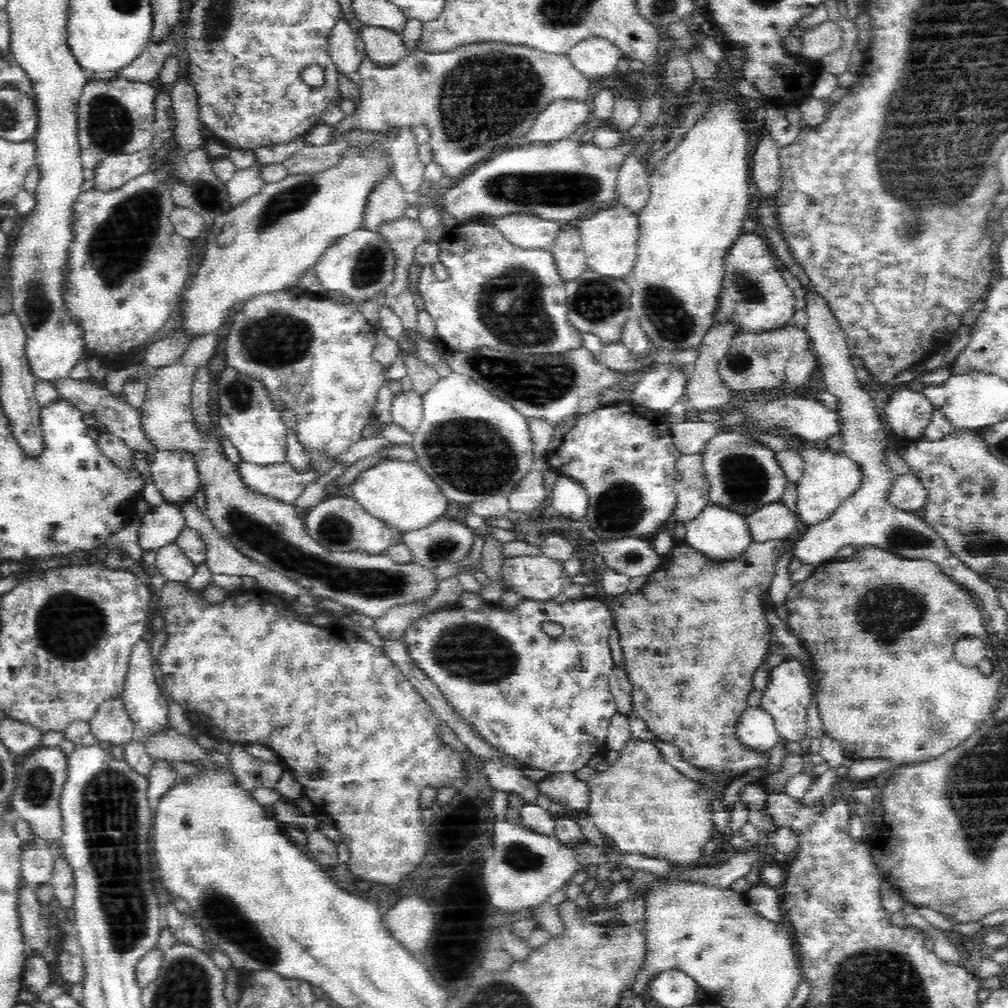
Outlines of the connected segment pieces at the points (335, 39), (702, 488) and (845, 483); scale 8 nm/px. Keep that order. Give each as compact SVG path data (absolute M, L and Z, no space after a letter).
M343 18L332 28L328 40L328 52L337 66L337 72L349 77L359 70L364 57L358 36Z
M684 454L678 458L676 469L676 506L672 522L686 526L709 503L709 483L705 478L703 454Z
M820 446L798 450L797 455L801 458L804 469L800 480L796 482L798 496L796 517L808 526L820 524L828 520L842 503L859 491L864 480L863 469L852 460L852 457L844 455L841 451L832 451Z

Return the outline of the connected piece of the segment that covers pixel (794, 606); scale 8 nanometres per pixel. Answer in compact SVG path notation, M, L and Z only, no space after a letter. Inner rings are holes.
M866 544L865 546L860 546L857 548L857 551L858 552L856 552L856 555L853 556L853 558L850 558L850 560L846 560L846 562L840 562L836 559L828 561L824 566L817 567L816 571L813 571L812 574L806 578L806 580L794 583L792 590L790 590L790 592L788 592L788 596L786 596L786 602L784 602L784 605L786 605L786 608L789 612L787 621L788 628L790 628L790 632L792 632L796 638L800 638L802 646L806 648L806 652L808 652L808 654L810 654L810 658L812 658L812 668L814 668L814 672L806 672L804 669L804 674L808 675L809 686L812 687L812 699L816 698L816 704L818 704L823 732L824 734L830 736L830 738L837 740L838 744L840 744L842 747L842 751L844 751L844 756L852 760L861 758L886 758L888 761L894 762L894 764L910 764L910 762L928 761L930 758L942 756L942 754L944 754L944 752L946 752L946 750L949 748L954 748L955 746L962 744L962 742L965 740L968 740L968 737L972 736L972 734L976 732L976 729L980 727L983 722L993 714L996 704L998 703L996 695L999 690L999 686L1001 685L1001 673L1000 668L998 667L996 654L994 653L994 642L991 641L990 636L986 631L986 626L984 625L983 609L978 606L978 603L972 594L969 594L966 589L958 586L958 580L952 580L948 578L948 575L940 572L936 564L928 560L910 560L906 557L900 557L900 555L892 552L891 549L878 548L874 544ZM924 602L928 602L928 614L924 612L924 616L928 616L928 618L922 618L922 612L918 610L918 606L920 606L920 604L924 604ZM972 637L980 638L990 643L986 654L986 658L988 658L988 660L990 660L994 666L994 670L990 675L985 675L976 666L964 666L964 664L958 662L958 659L955 657L954 651L956 642L958 642L960 639L969 639ZM930 720L938 720L938 722L942 722L942 729L932 730L932 728L930 728Z

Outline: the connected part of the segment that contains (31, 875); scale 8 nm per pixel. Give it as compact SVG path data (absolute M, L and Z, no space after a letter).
M35 837L32 842L23 844L21 869L23 886L35 891L40 885L48 884L52 878L52 854L48 851L48 843Z

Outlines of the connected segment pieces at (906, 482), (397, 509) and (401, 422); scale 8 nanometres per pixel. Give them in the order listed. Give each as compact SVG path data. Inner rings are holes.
M912 473L900 474L894 478L887 491L887 502L900 510L917 514L925 503L924 486Z
M400 460L380 461L374 467L364 469L353 481L351 488L354 493L352 498L368 514L382 519L390 528L404 532L424 528L440 519L450 503L440 486L422 467Z
M413 388L394 395L391 414L394 424L414 435L423 420L422 395Z

